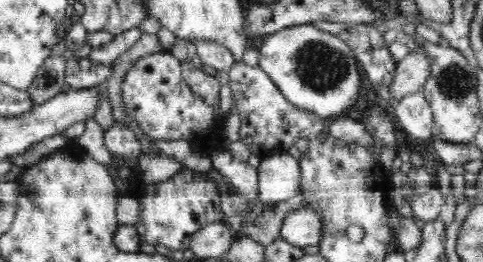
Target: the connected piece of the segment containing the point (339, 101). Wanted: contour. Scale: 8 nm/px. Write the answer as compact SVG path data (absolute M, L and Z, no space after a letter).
M315 22L293 25L267 35L259 51L259 67L298 108L329 120L346 116L359 99L361 75L353 50L338 35L319 30Z

